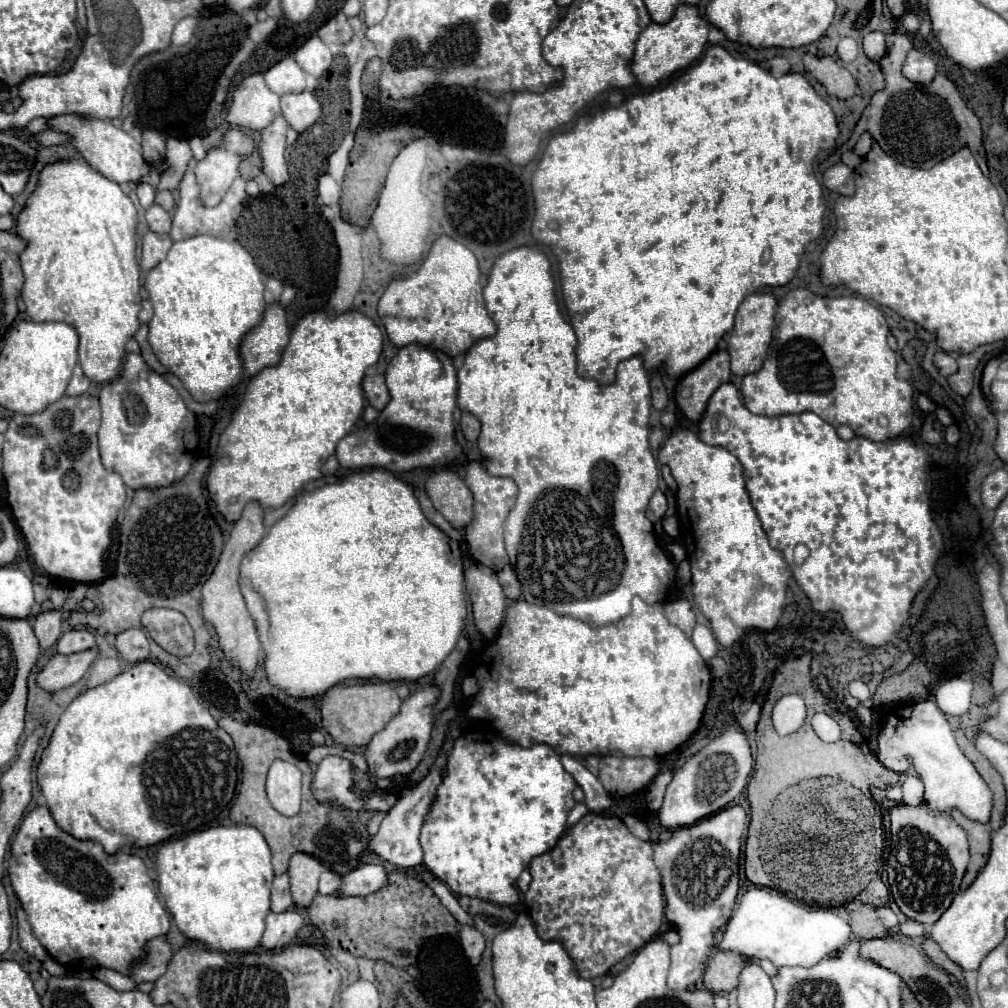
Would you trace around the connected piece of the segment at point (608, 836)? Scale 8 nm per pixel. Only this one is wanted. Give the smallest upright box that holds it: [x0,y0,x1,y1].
[522,812,664,980]

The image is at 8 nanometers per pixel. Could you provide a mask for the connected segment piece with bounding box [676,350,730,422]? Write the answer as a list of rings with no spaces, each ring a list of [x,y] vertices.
[[[716,350],[676,386],[676,402],[684,416],[700,422],[710,396],[726,382],[730,382],[730,356],[726,350]]]

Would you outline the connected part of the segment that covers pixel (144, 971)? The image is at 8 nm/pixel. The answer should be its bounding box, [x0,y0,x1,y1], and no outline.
[132,938,174,982]

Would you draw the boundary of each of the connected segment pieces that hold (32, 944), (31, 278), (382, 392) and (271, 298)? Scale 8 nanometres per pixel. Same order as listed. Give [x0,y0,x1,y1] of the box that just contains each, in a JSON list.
[[16,910,48,960],[16,158,140,382],[362,374,390,412],[264,278,282,304]]

